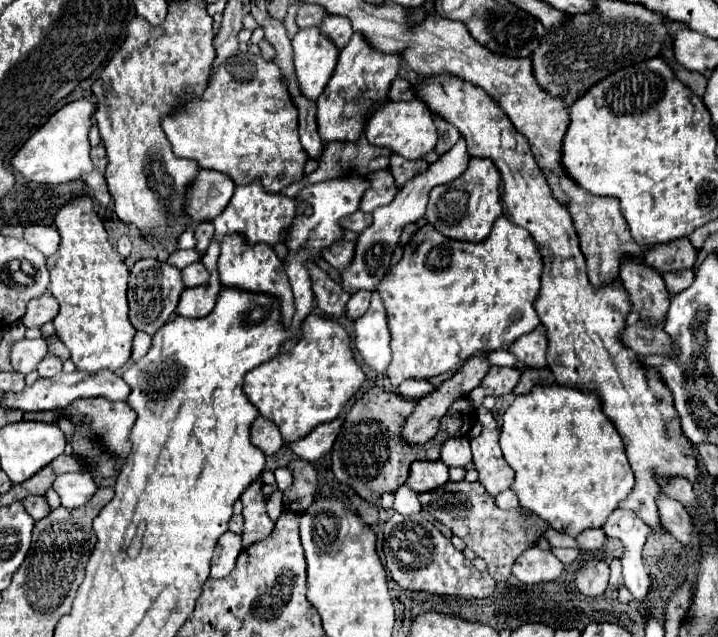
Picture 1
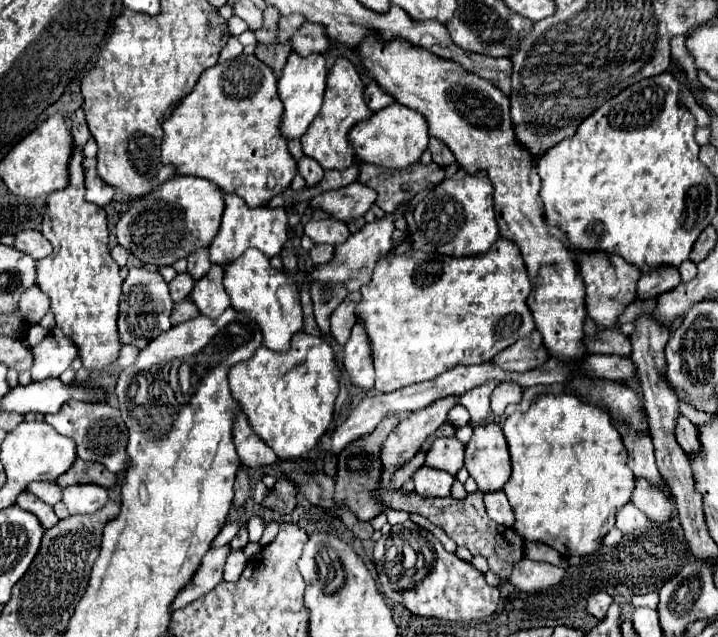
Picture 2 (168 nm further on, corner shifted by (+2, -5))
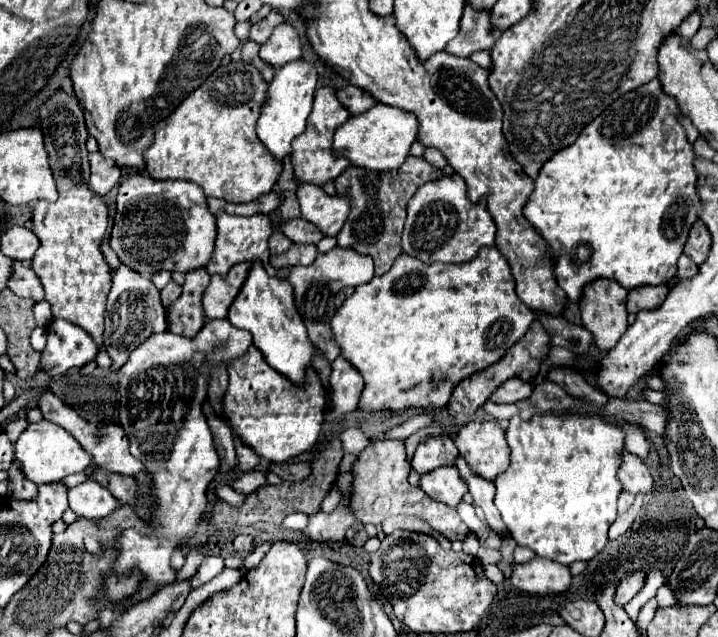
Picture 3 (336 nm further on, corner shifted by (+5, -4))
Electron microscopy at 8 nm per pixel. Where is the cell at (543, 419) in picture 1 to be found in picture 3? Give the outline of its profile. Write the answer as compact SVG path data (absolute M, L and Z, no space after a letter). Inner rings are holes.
M548 412L530 420L512 416L506 440L512 450L510 466L494 480L494 504L512 538L560 564L594 558L604 548L608 528L616 520L616 500L622 492L616 472L624 434L598 416L552 416Z

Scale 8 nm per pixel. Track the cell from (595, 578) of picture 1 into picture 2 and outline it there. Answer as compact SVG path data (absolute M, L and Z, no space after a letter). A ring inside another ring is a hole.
M603 591L593 593L593 595L589 597L589 603L587 603L587 613L601 621L601 619L605 617L605 613L607 613L607 609L609 609L611 603L613 603L611 595L607 595L607 593L603 593Z

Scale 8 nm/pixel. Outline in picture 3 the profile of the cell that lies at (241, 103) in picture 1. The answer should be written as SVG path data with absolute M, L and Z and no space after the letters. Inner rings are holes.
M238 60L216 68L216 72L166 118L166 122L156 124L156 140L146 152L148 174L154 180L196 182L206 196L224 198L234 204L248 204L262 194L268 194L282 172L282 162L270 154L256 136L256 120L260 118L260 108L264 106L266 96L268 82L264 82L262 72L256 70L256 66Z

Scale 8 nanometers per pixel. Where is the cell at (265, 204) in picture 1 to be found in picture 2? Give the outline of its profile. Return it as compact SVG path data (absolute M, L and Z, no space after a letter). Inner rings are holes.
M225 195L225 211L221 229L215 241L209 247L211 263L225 265L227 261L235 261L245 253L245 249L255 247L263 251L267 257L275 257L287 241L287 215L285 209L271 209L271 207L247 207L247 203L239 195Z

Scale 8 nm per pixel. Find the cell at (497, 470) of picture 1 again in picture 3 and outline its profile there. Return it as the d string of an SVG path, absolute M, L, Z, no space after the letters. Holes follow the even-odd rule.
M496 420L468 422L454 438L454 444L472 472L490 482L510 464L510 448L504 430Z

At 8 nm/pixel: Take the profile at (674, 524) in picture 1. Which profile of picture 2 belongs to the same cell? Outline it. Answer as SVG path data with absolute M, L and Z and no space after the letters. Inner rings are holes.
M643 477L635 479L631 503L635 503L635 507L641 509L657 527L663 527L671 517L671 501L663 495L661 489Z

